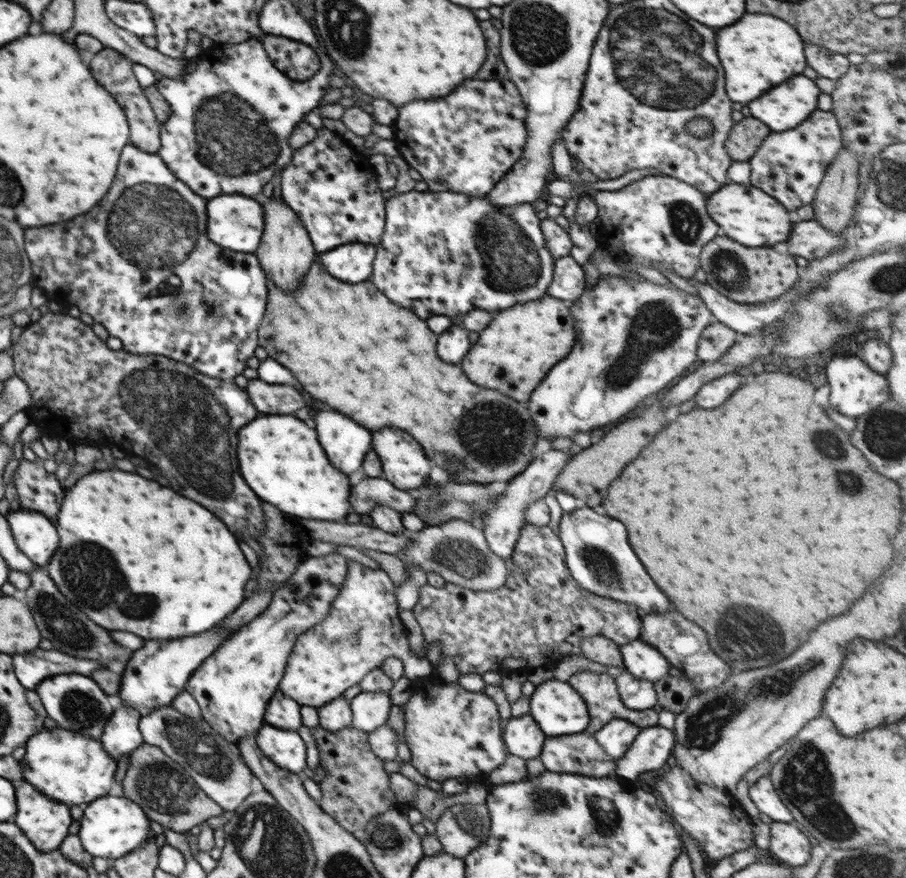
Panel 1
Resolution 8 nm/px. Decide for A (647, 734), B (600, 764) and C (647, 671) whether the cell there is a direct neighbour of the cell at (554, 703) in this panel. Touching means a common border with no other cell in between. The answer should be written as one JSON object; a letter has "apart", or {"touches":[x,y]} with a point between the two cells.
{"A":"apart","B":{"touches":[565,734]},"C":"apart"}

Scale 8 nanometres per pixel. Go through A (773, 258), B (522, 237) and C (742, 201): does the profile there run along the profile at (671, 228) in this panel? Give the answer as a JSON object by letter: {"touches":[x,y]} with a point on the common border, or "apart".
{"A":{"touches":[703,247]},"B":"apart","C":{"touches":[709,214]}}

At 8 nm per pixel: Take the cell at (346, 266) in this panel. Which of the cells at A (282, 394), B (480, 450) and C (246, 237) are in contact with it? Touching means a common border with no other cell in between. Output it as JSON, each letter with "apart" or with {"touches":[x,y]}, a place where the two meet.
{"A":"apart","B":{"touches":[336,277]},"C":"apart"}

